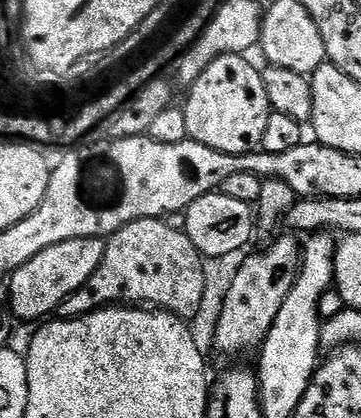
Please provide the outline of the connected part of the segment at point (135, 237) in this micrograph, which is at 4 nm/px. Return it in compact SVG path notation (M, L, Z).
M165 218L141 219L124 225L115 235L109 236L100 269L88 277L86 286L59 305L57 314L64 319L75 319L99 307L145 305L168 311L179 319L194 321L206 299L207 264L185 230L178 228L177 231L170 223L173 222Z

